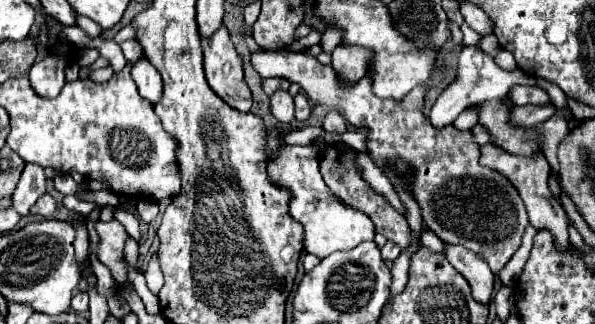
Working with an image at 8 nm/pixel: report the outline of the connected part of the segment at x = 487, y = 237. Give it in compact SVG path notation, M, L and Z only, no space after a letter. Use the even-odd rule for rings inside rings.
M262 50L262 52L252 54L252 64L262 78L278 76L278 78L286 78L290 82L296 82L306 92L306 96L312 104L334 108L334 110L342 112L342 116L346 118L346 122L350 126L360 128L360 130L368 130L366 146L368 146L370 158L390 178L392 184L396 184L398 180L406 182L408 192L414 194L416 202L420 204L420 212L422 212L426 226L442 242L460 244L460 246L472 250L474 254L478 254L482 260L486 260L490 264L490 270L494 274L498 274L510 262L514 252L520 248L520 238L524 234L524 226L528 224L528 214L522 204L522 198L520 198L518 190L510 184L510 180L506 180L506 176L480 164L480 146L476 144L472 130L458 130L454 124L448 124L446 128L440 130L430 124L428 116L424 114L424 102L426 102L426 94L428 94L426 88L412 88L410 96L406 96L406 100L378 98L372 92L370 72L362 80L358 80L356 84L348 86L348 84L342 84L342 80L338 80L338 72L334 72L332 64L328 64L328 66L320 64L314 56L300 54L300 52L294 54L294 52L284 52L284 50ZM396 158L400 158L408 164L410 178L402 176L398 170L394 170L390 166L390 164L394 164Z

